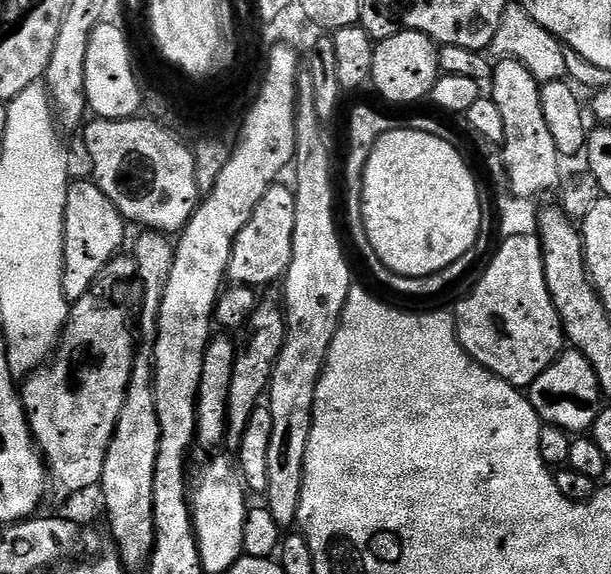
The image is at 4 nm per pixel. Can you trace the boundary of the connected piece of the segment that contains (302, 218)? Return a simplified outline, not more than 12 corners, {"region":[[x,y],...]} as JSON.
{"region":[[300,116],[265,507],[300,520],[315,392],[353,287],[331,153]]}

